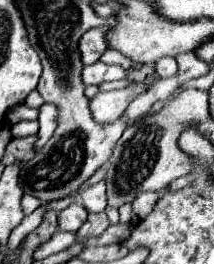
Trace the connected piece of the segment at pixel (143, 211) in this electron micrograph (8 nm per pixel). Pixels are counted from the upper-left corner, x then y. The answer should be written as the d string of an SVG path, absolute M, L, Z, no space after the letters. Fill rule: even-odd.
M141 192L132 203L132 212L135 221L146 218L153 210L158 196L155 192Z

